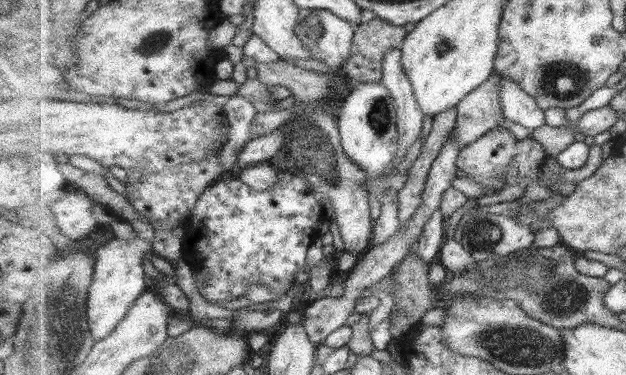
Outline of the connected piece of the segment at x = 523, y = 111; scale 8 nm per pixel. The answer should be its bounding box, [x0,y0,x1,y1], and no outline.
[493,73,548,131]

